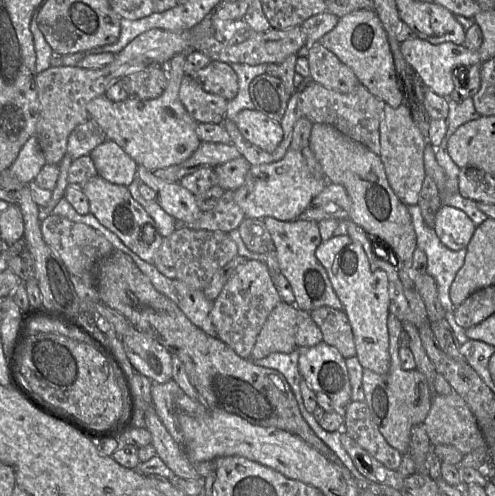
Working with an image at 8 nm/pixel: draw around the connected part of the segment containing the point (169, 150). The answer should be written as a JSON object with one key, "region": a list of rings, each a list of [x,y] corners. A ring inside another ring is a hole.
{"region":[[[186,54],[176,55],[168,62],[167,87],[158,98],[140,100],[128,97],[124,101],[113,102],[102,95],[87,104],[89,119],[107,139],[116,142],[138,165],[150,171],[184,162],[201,144],[196,133],[197,122],[179,99],[185,63]]]}

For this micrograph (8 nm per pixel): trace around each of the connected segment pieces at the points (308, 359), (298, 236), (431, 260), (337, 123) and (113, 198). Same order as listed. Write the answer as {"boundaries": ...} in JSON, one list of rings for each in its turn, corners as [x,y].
{"boundaries":[[[[321,342],[313,347],[299,347],[298,369],[302,378],[315,392],[326,394],[335,408],[343,411],[351,401],[352,388],[345,358],[333,346]]],[[[272,217],[263,218],[263,222],[271,234],[280,270],[291,285],[297,308],[307,312],[323,306],[343,310],[327,271],[315,256],[316,248],[322,243],[318,222],[300,219],[280,221]]],[[[419,204],[410,205],[407,208],[412,217],[417,247],[427,256],[427,273],[435,279],[438,298],[446,311],[446,319],[458,344],[463,345],[468,341],[466,329],[459,326],[454,319],[455,306],[450,298],[450,287],[465,262],[466,249],[452,251],[447,248],[437,236],[434,228],[424,222]]],[[[309,80],[304,90],[296,90],[290,97],[285,114],[281,120],[283,129],[283,139],[276,150],[271,153],[273,162],[282,159],[292,140],[292,132],[295,123],[301,117],[305,117],[314,123],[323,123],[331,125],[341,133],[358,142],[376,155],[381,154],[380,147],[380,124],[386,103],[378,99],[368,91],[363,85],[347,94],[339,93]]],[[[97,175],[91,178],[83,193],[88,198],[90,212],[107,229],[117,237],[142,260],[153,264],[157,250],[161,246],[163,236],[158,226],[145,209],[132,197],[128,187],[108,182]]]]}

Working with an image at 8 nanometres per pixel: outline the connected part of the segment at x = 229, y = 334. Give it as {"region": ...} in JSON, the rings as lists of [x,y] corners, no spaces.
{"region":[[[249,259],[238,265],[213,301],[211,320],[217,332],[217,338],[243,359],[250,359],[258,334],[279,302],[281,299],[266,264]]]}

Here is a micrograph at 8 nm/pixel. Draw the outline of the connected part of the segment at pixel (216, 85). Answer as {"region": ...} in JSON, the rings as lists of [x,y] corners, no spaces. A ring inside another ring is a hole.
{"region":[[[211,61],[191,78],[206,92],[230,101],[239,91],[238,77],[229,64]]]}

